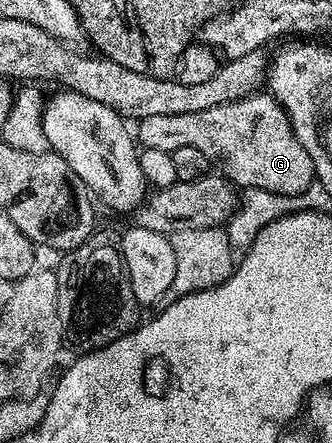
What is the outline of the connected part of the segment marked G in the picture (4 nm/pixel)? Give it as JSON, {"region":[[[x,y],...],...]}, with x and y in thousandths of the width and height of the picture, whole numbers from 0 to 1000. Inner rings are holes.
{"region":[[[774,208],[714,230],[684,230],[620,253],[560,253],[548,262],[440,262],[419,269],[416,321],[431,334],[503,341],[596,334],[642,366],[663,366],[690,411],[723,424],[798,429],[816,438],[904,438],[946,418],[952,384],[934,343],[880,296],[855,242],[807,208]]]}

